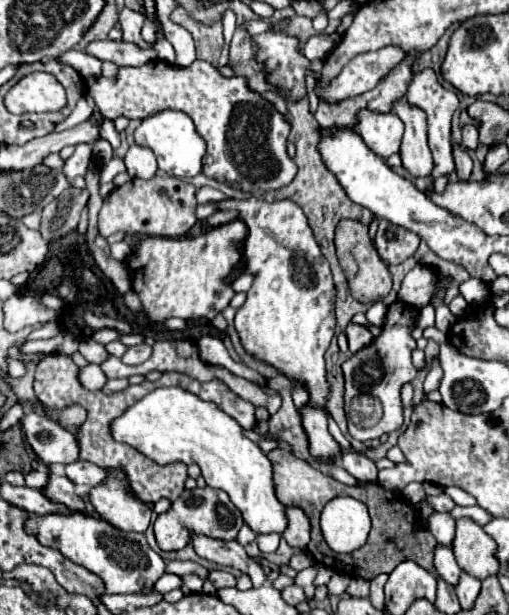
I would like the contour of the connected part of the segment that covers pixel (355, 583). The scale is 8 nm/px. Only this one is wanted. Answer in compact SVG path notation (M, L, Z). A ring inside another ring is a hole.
M351 578L351 584L347 588L347 594L349 596L359 596L359 598L365 598L369 594L369 582L363 580L363 578Z

